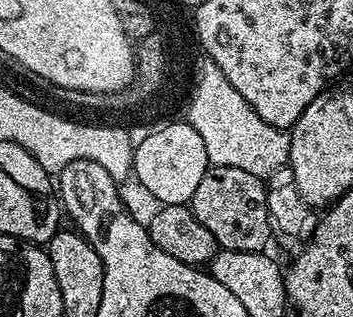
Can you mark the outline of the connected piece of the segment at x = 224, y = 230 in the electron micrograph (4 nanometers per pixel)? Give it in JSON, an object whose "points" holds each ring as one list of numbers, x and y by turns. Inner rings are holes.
{"points":[[209,165,199,181,190,201,194,216,208,231,222,250,264,252,269,249,268,237,273,237,267,210,265,183,242,168]]}

